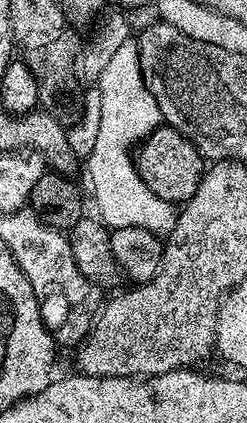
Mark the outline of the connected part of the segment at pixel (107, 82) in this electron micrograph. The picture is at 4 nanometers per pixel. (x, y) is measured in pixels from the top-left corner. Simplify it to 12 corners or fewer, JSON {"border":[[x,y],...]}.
{"border":[[129,38],[67,128],[98,219],[166,234],[176,205],[133,149],[163,118]]}

